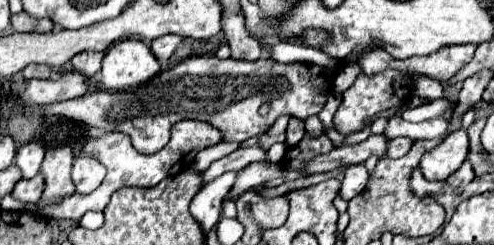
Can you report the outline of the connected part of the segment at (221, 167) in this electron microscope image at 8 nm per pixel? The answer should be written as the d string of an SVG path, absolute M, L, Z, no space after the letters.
M254 145L254 147L242 147L242 149L226 155L226 157L222 157L222 159L214 161L202 173L202 179L204 179L204 183L208 183L208 181L212 181L214 177L218 177L218 175L222 175L226 171L240 171L248 163L252 163L252 161L264 161L264 159L266 159L266 151L262 147L258 147L258 145Z

